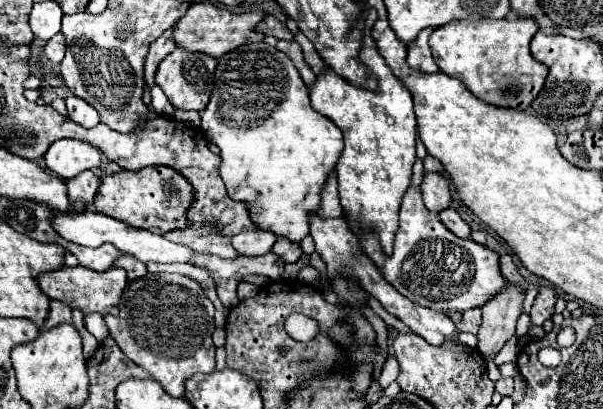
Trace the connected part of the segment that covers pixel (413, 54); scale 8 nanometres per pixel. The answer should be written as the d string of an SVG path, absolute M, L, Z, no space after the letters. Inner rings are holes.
M424 29L416 41L412 45L408 45L408 65L412 69L418 69L422 73L436 73L438 71L438 65L432 57L432 51L428 47L428 37L430 37L432 29Z

